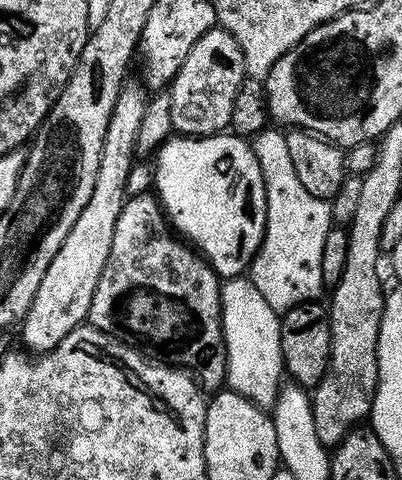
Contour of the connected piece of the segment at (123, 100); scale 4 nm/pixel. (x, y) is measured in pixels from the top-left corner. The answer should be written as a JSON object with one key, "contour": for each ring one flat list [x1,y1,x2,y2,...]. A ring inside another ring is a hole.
{"contour":[[129,83,120,92,108,123,106,138,102,142,102,158,98,162,94,194,90,194,86,210,78,214,78,222,74,222,70,234,66,234,62,250,54,254,54,262,50,262,50,267,46,269,46,274,38,285,38,294,34,294,34,302,30,302,30,310,19,325,18,331,25,344,23,347,29,353,43,354,54,350,54,346,58,346,58,342,62,342,62,338,66,338,70,330,87,321,94,290,98,290,98,278,102,278,102,270,110,258,110,242,114,242,114,222,118,222,118,214,126,199,127,175,137,157,138,126,142,126,146,103,145,89,137,84]]}

